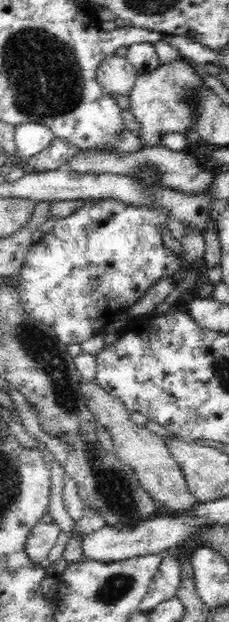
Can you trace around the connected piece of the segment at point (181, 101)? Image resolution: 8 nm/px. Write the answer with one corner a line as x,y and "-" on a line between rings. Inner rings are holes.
186,57
161,64
137,76
129,92
129,108
142,128
139,135
143,144
147,147
160,146
164,134
186,134
190,128
194,128
196,86
204,86
204,79

